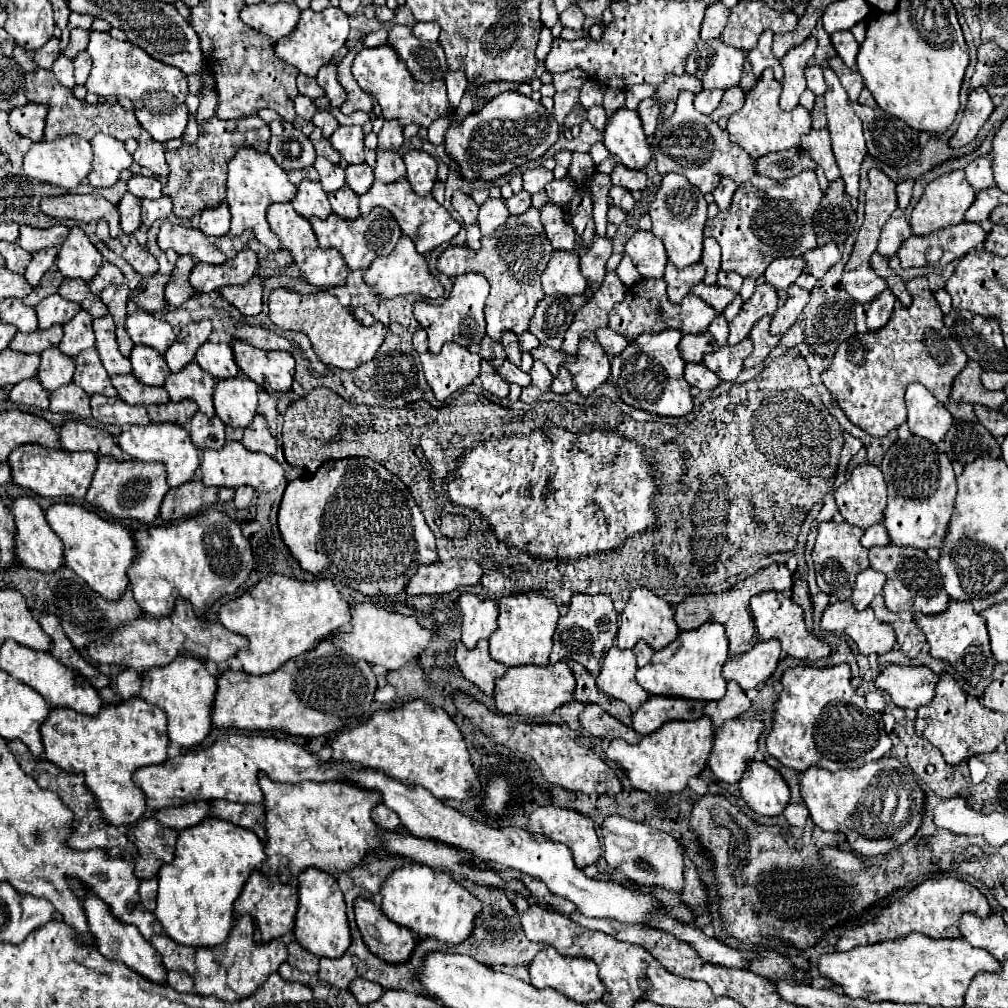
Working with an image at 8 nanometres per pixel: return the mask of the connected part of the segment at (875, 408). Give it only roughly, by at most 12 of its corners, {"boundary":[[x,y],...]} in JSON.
{"boundary":[[927,277],[885,327],[837,347],[821,381],[873,437],[909,383],[939,403],[967,363]]}

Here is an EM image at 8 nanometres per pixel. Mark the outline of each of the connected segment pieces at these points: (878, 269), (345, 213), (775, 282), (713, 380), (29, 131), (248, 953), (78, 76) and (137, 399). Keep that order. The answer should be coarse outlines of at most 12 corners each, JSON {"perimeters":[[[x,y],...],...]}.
{"perimeters":[[[879,253],[871,255],[871,267],[879,277],[889,279],[895,271],[889,259]],[[345,185],[329,193],[333,213],[345,219],[359,215],[357,193]],[[781,257],[765,269],[765,281],[785,303],[787,287],[805,267],[803,257]],[[685,365],[685,379],[699,391],[713,389],[719,377],[701,365]],[[27,103],[9,113],[9,125],[41,141],[47,105]],[[237,917],[217,947],[151,945],[167,971],[187,971],[195,993],[221,1001],[253,995],[287,959],[281,939],[253,943]],[[85,51],[73,59],[75,81],[83,85],[91,71],[91,61]],[[131,373],[113,387],[129,405],[169,401],[165,387],[141,385]]]}

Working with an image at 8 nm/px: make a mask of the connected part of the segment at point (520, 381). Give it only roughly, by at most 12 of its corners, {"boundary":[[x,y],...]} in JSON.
{"boundary":[[505,361],[497,373],[521,387],[531,383],[531,377],[523,373],[511,361]]}

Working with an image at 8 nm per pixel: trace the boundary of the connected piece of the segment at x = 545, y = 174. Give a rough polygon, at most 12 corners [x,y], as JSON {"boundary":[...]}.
{"boundary":[[545,167],[523,173],[523,189],[529,193],[543,191],[553,179]]}

